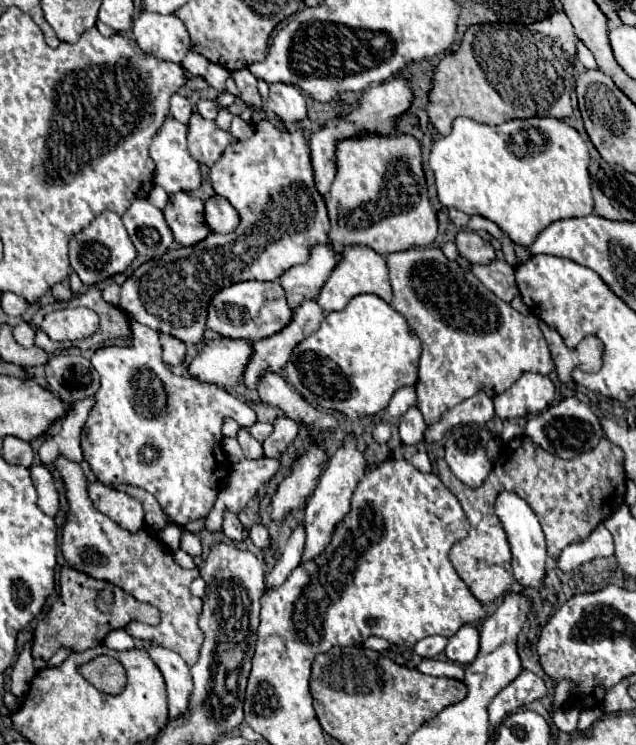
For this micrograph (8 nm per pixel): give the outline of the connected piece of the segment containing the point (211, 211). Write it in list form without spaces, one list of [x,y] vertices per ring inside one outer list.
[[[214,195],[204,203],[204,217],[214,233],[232,233],[240,221],[236,209],[220,195]]]

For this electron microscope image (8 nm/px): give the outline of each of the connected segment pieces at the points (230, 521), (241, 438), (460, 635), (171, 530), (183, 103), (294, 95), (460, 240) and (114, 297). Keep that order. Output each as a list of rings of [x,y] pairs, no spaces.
[[[224,511],[224,525],[222,525],[222,531],[224,531],[224,535],[226,537],[230,537],[232,541],[242,541],[242,523],[240,523],[240,519],[238,519],[238,515],[236,513],[232,513],[232,511]]]
[[[246,429],[238,431],[238,443],[246,455],[246,459],[260,459],[262,455],[262,443],[258,443]]]
[[[464,625],[464,627],[458,629],[458,633],[454,637],[448,639],[444,653],[450,661],[460,663],[460,665],[468,665],[476,659],[478,647],[480,647],[478,629],[472,627],[472,625]]]
[[[168,525],[160,531],[160,539],[168,545],[168,549],[176,551],[178,549],[178,541],[180,541],[180,527],[176,525]]]
[[[174,93],[170,97],[170,115],[180,123],[188,123],[188,117],[192,115],[192,105],[190,105],[188,97]]]
[[[272,83],[266,99],[268,109],[272,109],[282,121],[300,121],[306,117],[306,101],[294,85]]]
[[[460,231],[456,235],[456,247],[458,247],[458,253],[470,263],[486,265],[488,261],[494,259],[494,247],[490,245],[490,241],[484,241],[474,231]]]
[[[108,281],[108,283],[102,287],[102,291],[104,291],[104,299],[106,299],[108,303],[118,305],[118,293],[120,293],[120,285],[116,285],[114,281]]]

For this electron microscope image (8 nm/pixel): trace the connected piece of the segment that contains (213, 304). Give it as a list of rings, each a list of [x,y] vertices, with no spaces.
[[[240,281],[230,287],[220,289],[208,303],[206,327],[224,337],[252,337],[260,341],[278,333],[292,317],[292,309],[286,303],[284,289],[278,281]]]

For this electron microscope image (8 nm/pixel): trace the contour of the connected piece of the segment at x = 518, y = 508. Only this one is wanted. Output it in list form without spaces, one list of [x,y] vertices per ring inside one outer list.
[[[502,491],[496,497],[496,507],[494,507],[504,533],[508,537],[510,549],[512,549],[512,569],[514,569],[514,577],[522,587],[538,587],[544,579],[544,565],[546,565],[546,541],[544,541],[544,533],[542,527],[534,515],[534,511],[530,509],[530,505],[520,499],[516,493],[510,491]]]

